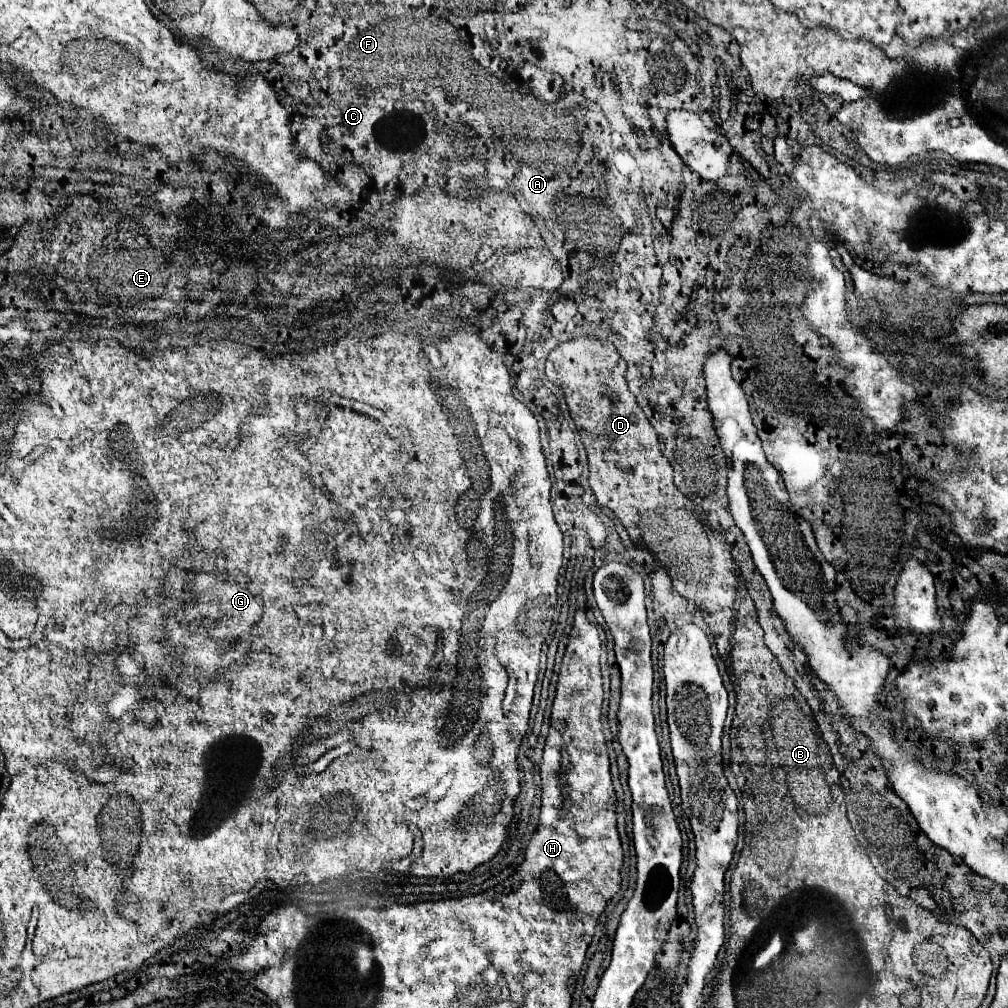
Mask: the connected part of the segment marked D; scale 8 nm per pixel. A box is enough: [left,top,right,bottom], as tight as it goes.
[545,336,705,554]

